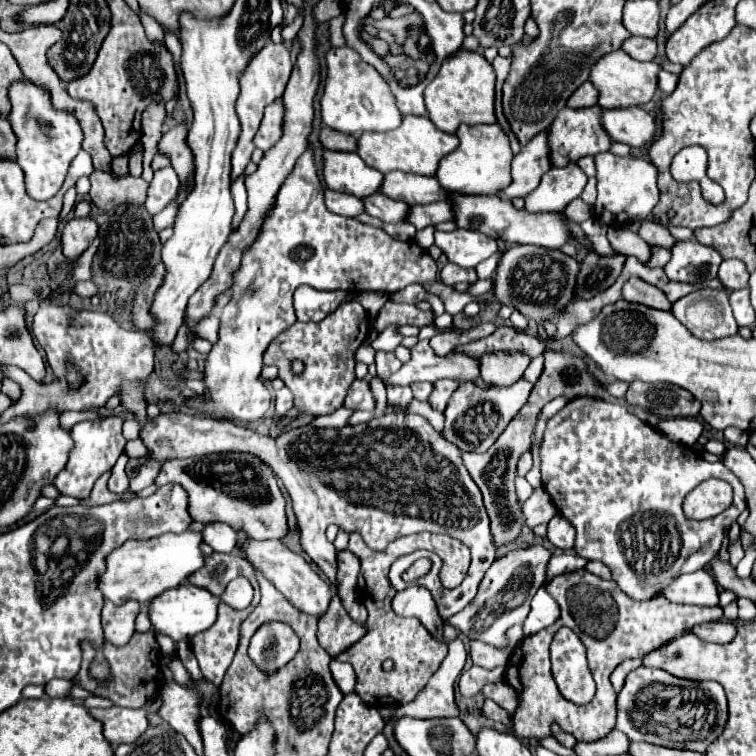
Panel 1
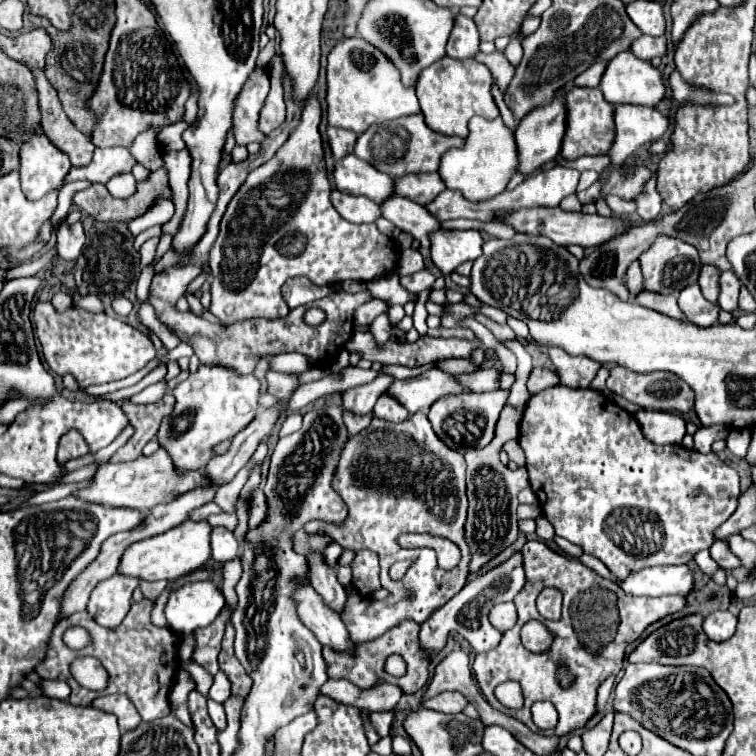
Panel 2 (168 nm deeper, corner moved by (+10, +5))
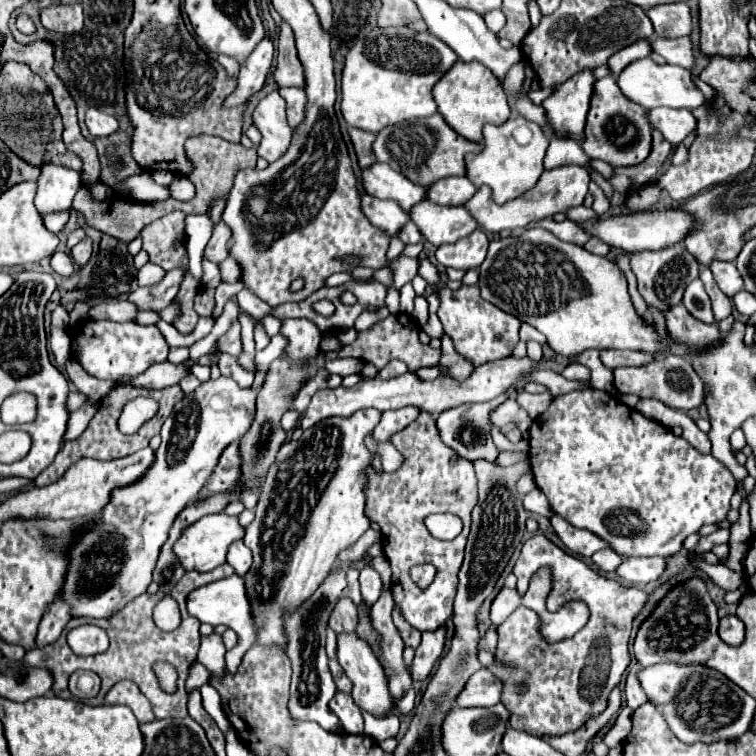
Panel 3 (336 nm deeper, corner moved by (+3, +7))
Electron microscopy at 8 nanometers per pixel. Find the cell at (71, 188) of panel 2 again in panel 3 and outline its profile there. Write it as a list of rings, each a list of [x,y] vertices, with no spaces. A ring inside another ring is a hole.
[[[69,210],[57,213],[50,213],[43,216],[43,222],[45,227],[49,231],[58,234],[68,222],[69,216]]]

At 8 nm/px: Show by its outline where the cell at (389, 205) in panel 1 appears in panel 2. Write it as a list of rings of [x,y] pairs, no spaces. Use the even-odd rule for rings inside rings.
[[[392,196],[388,202],[382,204],[384,218],[390,220],[394,226],[398,226],[402,232],[412,234],[422,246],[428,246],[428,236],[442,230],[442,222],[430,214],[424,206],[404,198],[404,196]]]

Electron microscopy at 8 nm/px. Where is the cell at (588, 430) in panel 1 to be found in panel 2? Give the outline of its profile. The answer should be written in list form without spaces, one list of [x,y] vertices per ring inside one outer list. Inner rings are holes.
[[[552,386],[544,392],[534,394],[528,404],[526,410],[522,414],[522,434],[520,434],[520,446],[526,454],[526,470],[530,476],[530,486],[534,490],[534,494],[540,500],[540,508],[544,518],[548,518],[548,522],[554,526],[556,534],[570,540],[572,544],[582,546],[582,550],[586,554],[592,554],[596,558],[600,558],[612,572],[612,576],[616,580],[624,578],[624,574],[628,574],[630,570],[642,570],[644,566],[660,566],[660,564],[684,564],[686,560],[690,560],[696,552],[706,550],[712,546],[714,536],[712,532],[730,518],[730,514],[736,510],[738,504],[738,496],[740,496],[740,478],[738,472],[730,466],[726,466],[714,452],[710,454],[700,454],[696,450],[688,450],[682,446],[658,446],[652,444],[650,440],[646,440],[646,436],[640,430],[640,424],[636,422],[636,418],[622,410],[620,406],[616,406],[614,402],[606,402],[604,398],[598,400],[598,392],[592,388],[586,390],[574,390],[568,386]]]

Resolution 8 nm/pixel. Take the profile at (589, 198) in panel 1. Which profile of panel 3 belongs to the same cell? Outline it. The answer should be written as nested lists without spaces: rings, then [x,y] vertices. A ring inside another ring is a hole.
[[[590,181],[589,183],[589,193],[592,193],[594,201],[592,204],[593,210],[599,215],[605,214],[610,208],[610,202],[605,197],[601,188],[594,182]]]

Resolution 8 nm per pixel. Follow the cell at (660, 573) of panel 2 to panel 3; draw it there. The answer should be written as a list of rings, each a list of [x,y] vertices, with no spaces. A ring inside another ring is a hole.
[[[651,556],[651,558],[623,558],[621,566],[615,570],[625,582],[655,582],[665,572],[667,562],[665,558]]]

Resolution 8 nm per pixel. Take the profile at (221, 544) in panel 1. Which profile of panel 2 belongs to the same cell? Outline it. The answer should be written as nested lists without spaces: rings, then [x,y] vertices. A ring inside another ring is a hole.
[[[214,528],[212,532],[212,558],[218,564],[226,564],[240,556],[240,546],[234,534],[226,528]]]

